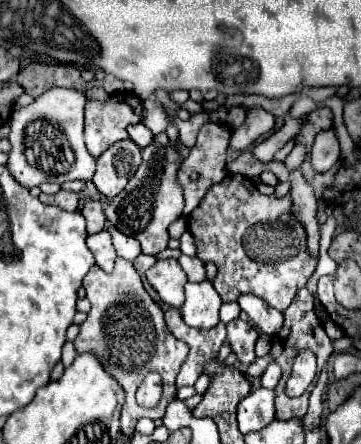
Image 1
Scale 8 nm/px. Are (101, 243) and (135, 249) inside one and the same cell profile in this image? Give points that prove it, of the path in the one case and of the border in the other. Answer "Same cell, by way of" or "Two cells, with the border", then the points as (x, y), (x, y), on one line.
Two cells, with the border (108, 228), (108, 231), (112, 236), (112, 243), (115, 247), (116, 253), (118, 254), (118, 257)

